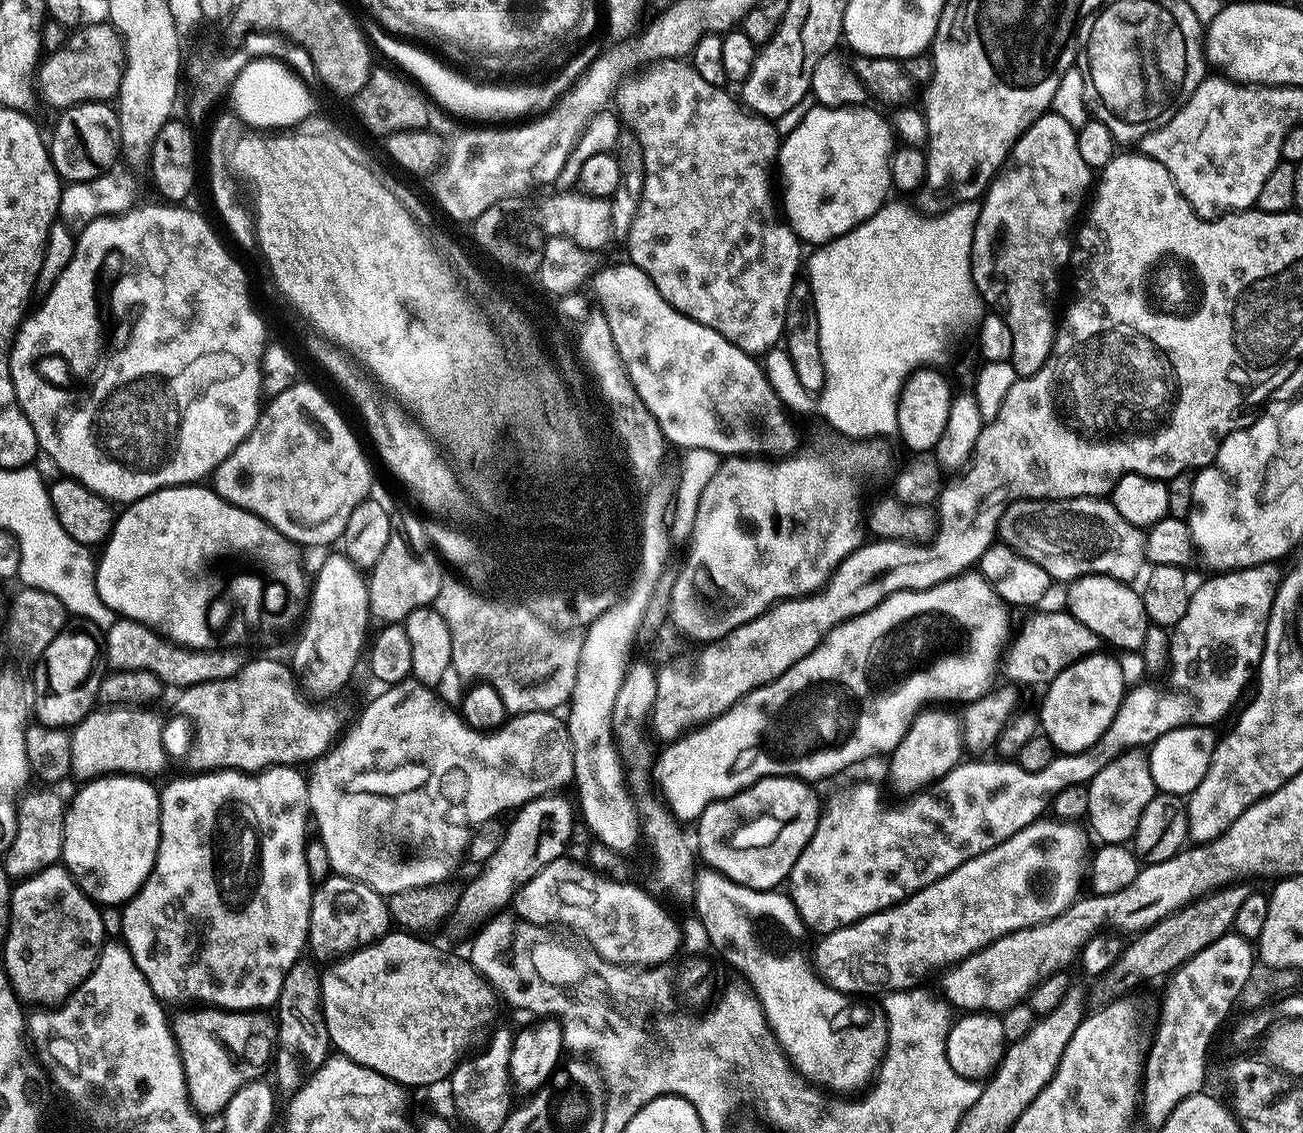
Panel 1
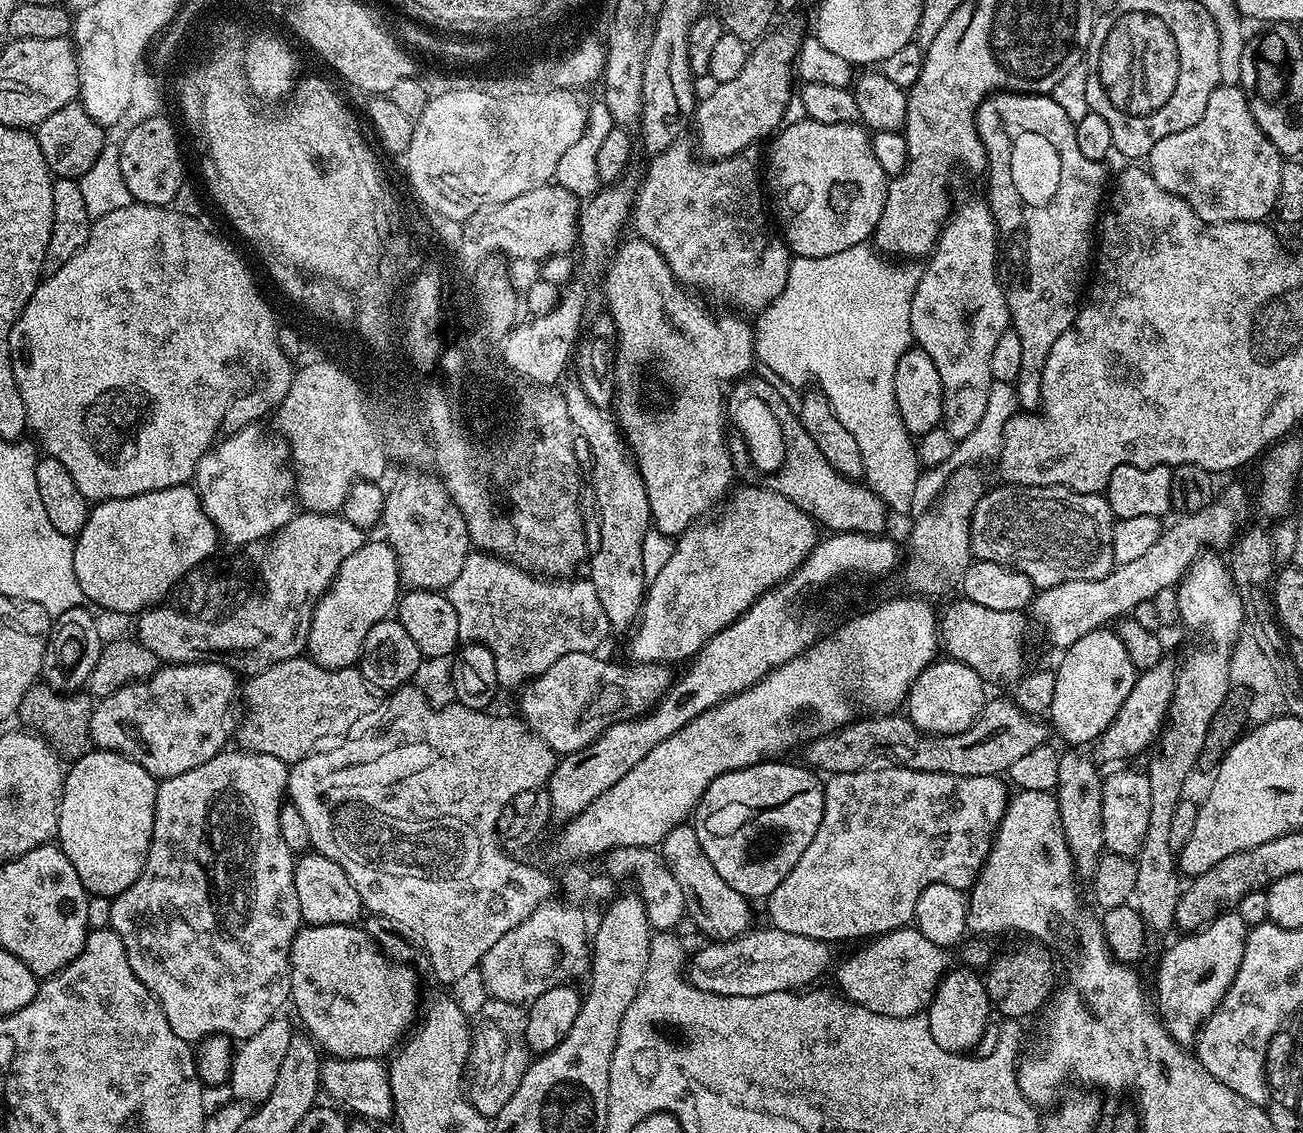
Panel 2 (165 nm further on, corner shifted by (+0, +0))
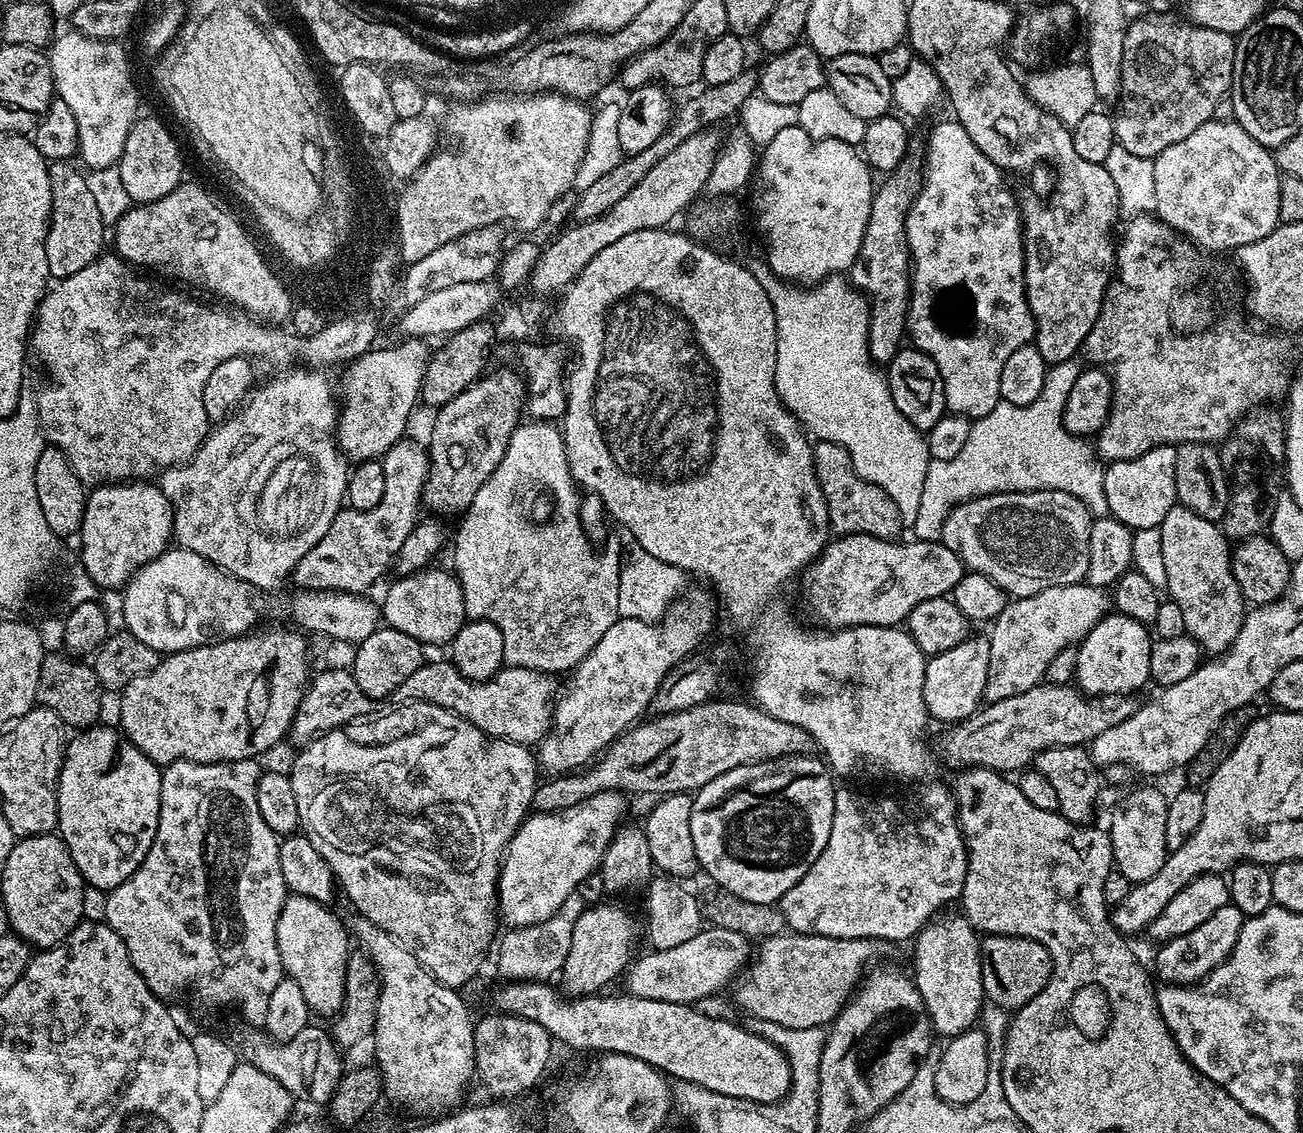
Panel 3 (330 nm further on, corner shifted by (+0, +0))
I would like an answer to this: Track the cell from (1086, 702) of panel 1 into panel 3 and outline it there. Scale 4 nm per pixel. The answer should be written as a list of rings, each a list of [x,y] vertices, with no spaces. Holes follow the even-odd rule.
[[[1119,614],[1105,616],[1088,631],[1077,647],[1075,683],[1081,692],[1092,698],[1139,693],[1139,688],[1150,680],[1152,642],[1153,637],[1145,625]]]

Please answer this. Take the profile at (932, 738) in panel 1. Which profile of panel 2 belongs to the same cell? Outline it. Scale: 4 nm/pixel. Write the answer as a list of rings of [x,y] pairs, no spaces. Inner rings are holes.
[[[947,658],[936,660],[912,684],[906,697],[906,715],[929,736],[958,734],[980,717],[986,703],[984,691],[986,685],[972,667]]]

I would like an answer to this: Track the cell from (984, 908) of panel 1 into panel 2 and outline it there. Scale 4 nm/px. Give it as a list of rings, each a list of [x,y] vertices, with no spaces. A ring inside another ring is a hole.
[[[765,926],[761,932],[756,931],[749,930],[732,940],[706,945],[693,960],[691,957],[687,961],[688,983],[698,990],[719,996],[757,996],[807,989],[804,988],[807,984],[814,983],[828,967],[828,971],[833,967],[831,943],[806,938],[802,934],[790,934],[771,926]]]

